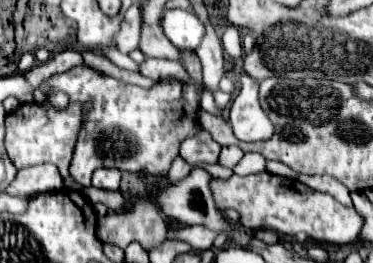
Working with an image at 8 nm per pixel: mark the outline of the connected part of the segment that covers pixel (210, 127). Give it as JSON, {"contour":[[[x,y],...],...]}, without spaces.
{"contour":[[[200,111],[200,123],[212,135],[212,139],[216,143],[220,143],[220,145],[236,145],[238,143],[234,137],[224,135],[224,121],[220,117],[214,117],[214,115],[206,113],[206,111]]]}

